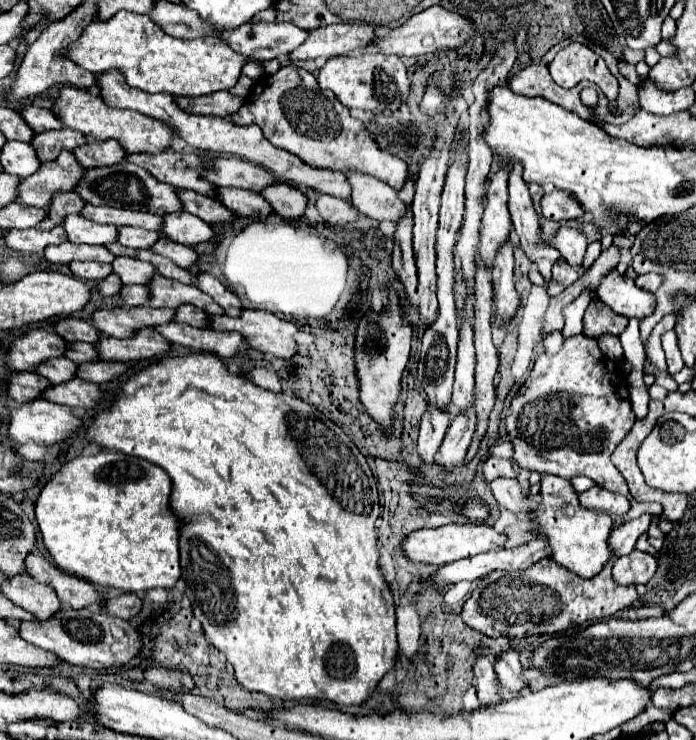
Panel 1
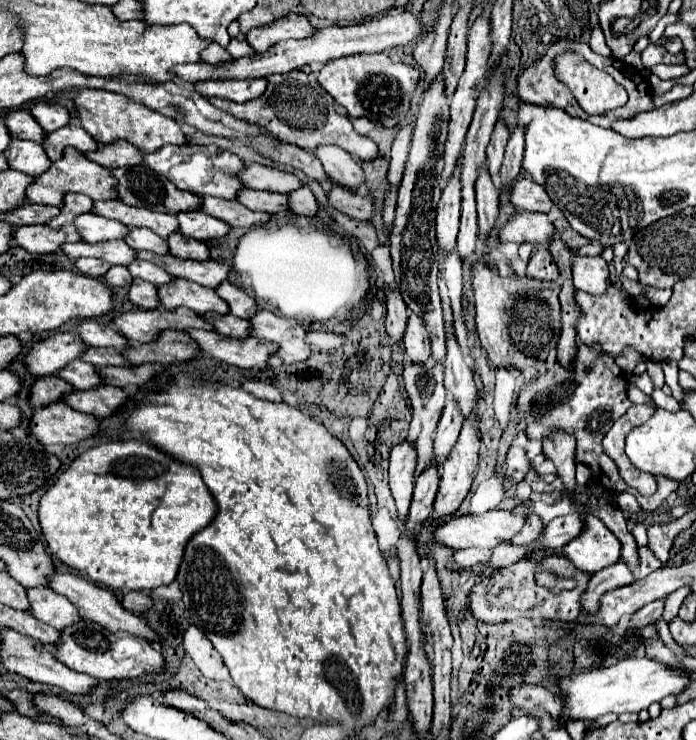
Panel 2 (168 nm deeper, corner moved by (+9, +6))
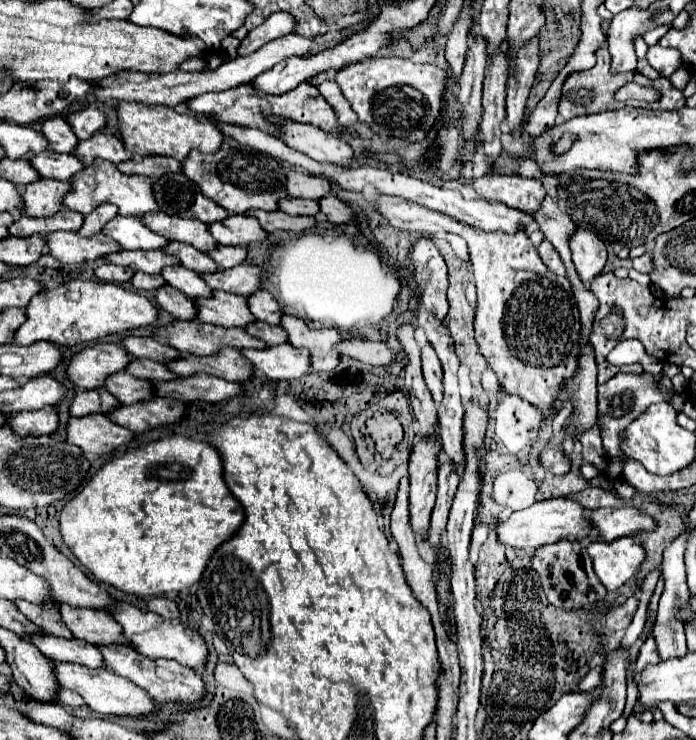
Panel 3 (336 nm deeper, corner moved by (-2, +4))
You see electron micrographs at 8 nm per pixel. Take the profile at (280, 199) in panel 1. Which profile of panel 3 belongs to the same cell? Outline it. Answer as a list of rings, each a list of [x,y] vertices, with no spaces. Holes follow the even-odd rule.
[[[329,194],[327,198],[321,198],[319,200],[319,204],[321,204],[321,212],[327,216],[327,220],[329,222],[333,222],[333,224],[345,224],[345,222],[349,222],[349,220],[353,220],[353,210],[351,210],[351,206],[349,204],[345,204],[345,202],[341,202],[337,196],[333,196],[333,194]]]

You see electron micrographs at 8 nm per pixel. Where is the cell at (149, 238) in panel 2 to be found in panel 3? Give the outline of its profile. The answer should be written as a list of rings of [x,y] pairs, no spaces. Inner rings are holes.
[[[171,242],[171,246],[167,246],[165,250],[167,254],[175,254],[181,260],[181,266],[195,270],[195,272],[217,272],[221,270],[205,252],[193,248],[191,244],[183,244],[183,242]]]

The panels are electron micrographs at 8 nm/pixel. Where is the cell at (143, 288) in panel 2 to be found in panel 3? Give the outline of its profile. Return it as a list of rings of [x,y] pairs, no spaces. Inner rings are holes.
[[[163,286],[159,292],[155,292],[155,298],[159,302],[161,308],[165,308],[167,312],[171,312],[175,318],[179,320],[193,320],[197,318],[197,306],[193,298],[185,298],[185,294],[181,290],[175,290],[173,286]]]

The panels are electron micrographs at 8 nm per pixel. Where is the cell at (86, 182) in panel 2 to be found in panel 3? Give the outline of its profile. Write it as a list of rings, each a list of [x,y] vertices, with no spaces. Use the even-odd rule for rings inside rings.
[[[95,160],[95,164],[85,168],[83,174],[77,174],[71,180],[71,184],[75,186],[75,190],[65,198],[63,204],[69,210],[81,212],[83,216],[91,214],[103,202],[111,202],[119,206],[121,216],[145,216],[149,212],[159,212],[159,206],[153,196],[153,180],[147,176],[127,176],[119,172],[117,166],[107,160]]]

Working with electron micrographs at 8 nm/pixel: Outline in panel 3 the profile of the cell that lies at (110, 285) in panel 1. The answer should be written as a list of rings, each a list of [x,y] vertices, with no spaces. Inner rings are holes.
[[[135,272],[131,284],[139,290],[159,290],[161,286],[165,286],[165,278],[161,278],[159,274],[157,276],[149,276],[149,274],[143,274],[143,272]]]

